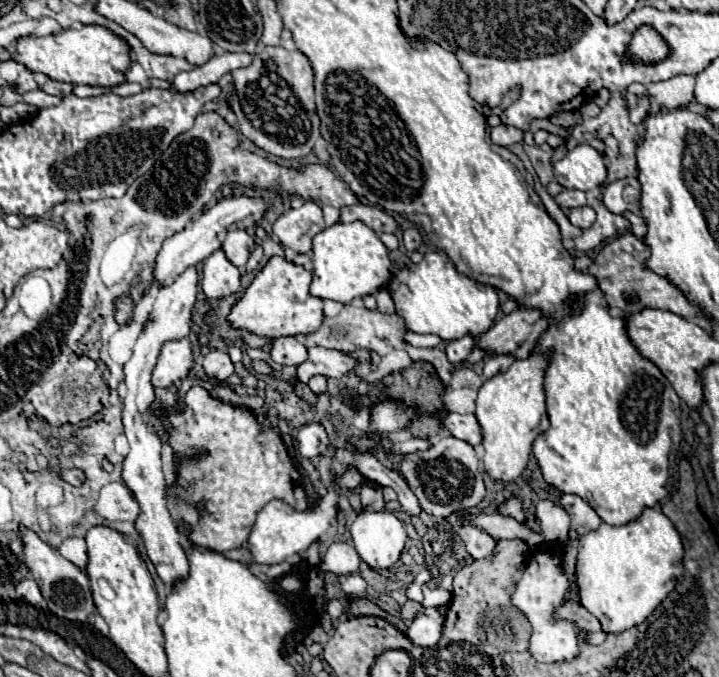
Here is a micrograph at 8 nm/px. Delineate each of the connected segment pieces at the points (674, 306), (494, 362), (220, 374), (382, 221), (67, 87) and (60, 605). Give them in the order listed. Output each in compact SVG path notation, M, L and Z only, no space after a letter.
M622 234L616 240L608 242L598 252L598 256L588 266L586 272L596 278L598 288L604 292L610 308L620 308L626 314L640 312L644 308L660 308L660 310L674 312L678 316L700 316L698 308L692 306L674 284L670 284L666 278L642 268L642 262L648 258L648 254L650 254L648 246L642 244L642 238L636 238L634 234Z
M494 354L484 362L484 372L482 374L484 374L484 378L492 378L500 372L506 372L512 362L514 362L514 356L510 356L510 354L498 354L498 356Z
M210 350L204 356L204 370L208 376L212 376L216 380L226 380L228 376L234 374L234 364L226 352Z
M368 204L344 206L340 210L340 218L342 218L342 222L360 220L374 232L396 232L398 230L398 222L390 214L386 214L384 210L380 210L376 206L368 206Z
M48 80L46 84L40 86L46 94L52 94L52 96L68 96L72 92L72 84L66 84L66 82L56 82L56 80Z
M20 526L18 532L20 532L20 538L22 538L22 546L24 546L26 566L32 574L32 578L38 582L42 596L48 604L48 610L52 614L60 616L60 618L68 618L68 620L74 620L74 622L86 622L86 616L96 612L86 572L82 568L78 568L76 564L72 564L70 560L66 560L56 548L48 546L34 530Z

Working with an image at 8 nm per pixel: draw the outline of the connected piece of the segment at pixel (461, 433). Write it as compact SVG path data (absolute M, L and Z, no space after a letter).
M448 414L444 418L444 428L450 430L454 438L460 438L470 446L482 444L482 428L478 428L478 420L474 414Z

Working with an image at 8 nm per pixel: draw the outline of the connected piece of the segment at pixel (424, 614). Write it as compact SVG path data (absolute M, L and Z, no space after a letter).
M422 608L416 614L416 618L412 620L412 624L410 624L410 628L408 628L406 634L408 634L408 638L416 646L432 648L440 640L442 624L444 624L444 616L436 608Z

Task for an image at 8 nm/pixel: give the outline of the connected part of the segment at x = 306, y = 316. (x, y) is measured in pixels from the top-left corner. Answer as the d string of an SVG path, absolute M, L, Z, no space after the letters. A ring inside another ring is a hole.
M274 256L256 274L254 282L248 286L244 296L236 302L228 318L234 328L248 328L250 332L260 334L264 338L312 334L322 326L324 302L308 292L310 282L312 282L312 272L292 262L286 262L280 256Z

